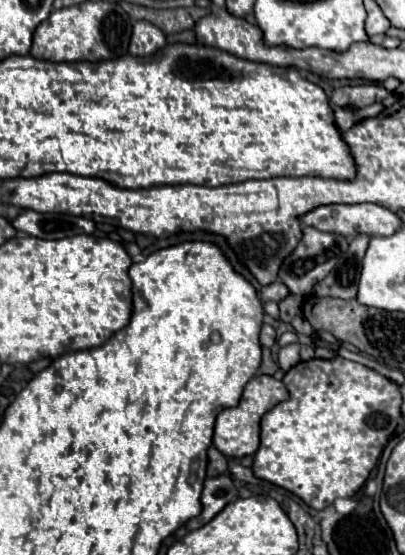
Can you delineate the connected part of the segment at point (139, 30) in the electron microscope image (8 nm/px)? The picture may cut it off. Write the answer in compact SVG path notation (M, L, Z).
M135 22L133 34L129 42L129 54L131 56L149 56L157 52L161 46L165 46L165 34L153 26L151 22Z

